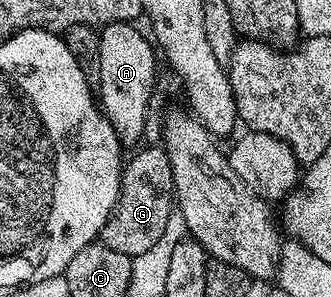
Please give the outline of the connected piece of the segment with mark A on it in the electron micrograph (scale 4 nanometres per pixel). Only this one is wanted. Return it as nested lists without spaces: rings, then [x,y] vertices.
[[[117,21],[104,26],[99,33],[99,79],[96,82],[101,88],[99,104],[125,147],[136,146],[143,138],[149,98],[155,89],[153,80],[157,77],[158,54],[154,42],[146,34],[145,38],[137,27],[127,21]]]

